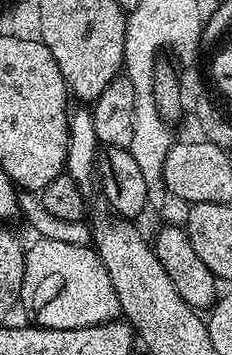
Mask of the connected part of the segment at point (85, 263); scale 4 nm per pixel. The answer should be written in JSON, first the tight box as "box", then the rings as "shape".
{"box":[21,238,121,330],"shape":[[[37,238],[34,243],[25,255],[21,302],[33,313],[36,325],[56,330],[87,328],[112,322],[121,314],[111,276],[107,276],[107,268],[96,250],[46,238]]]}

